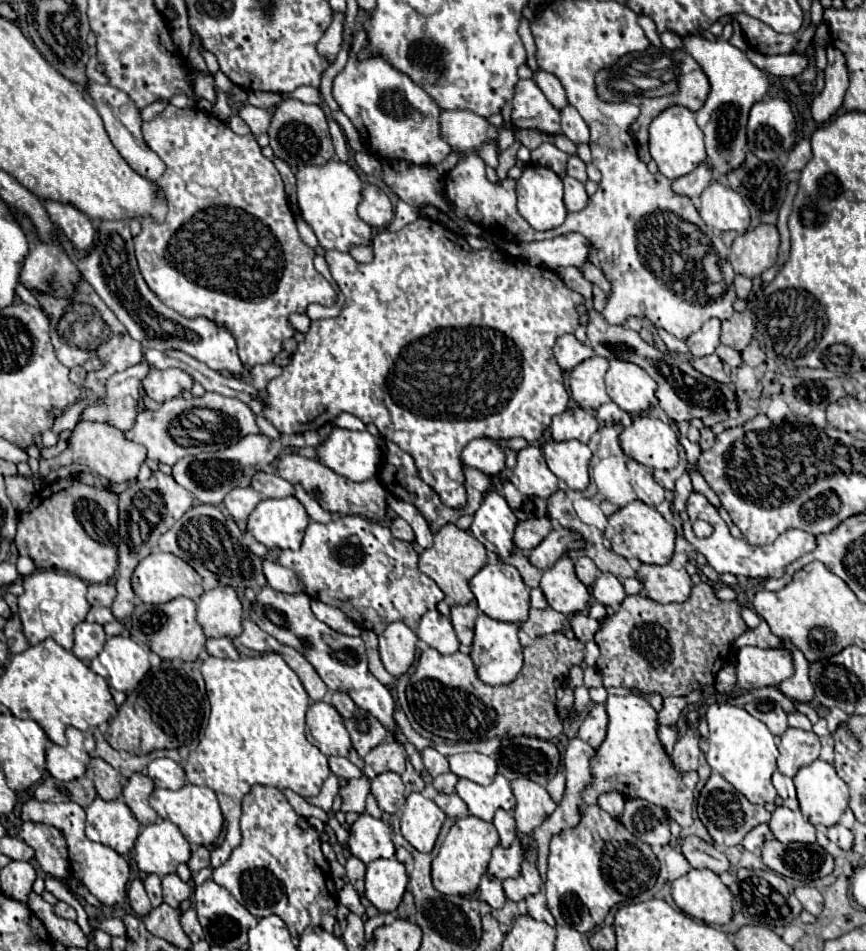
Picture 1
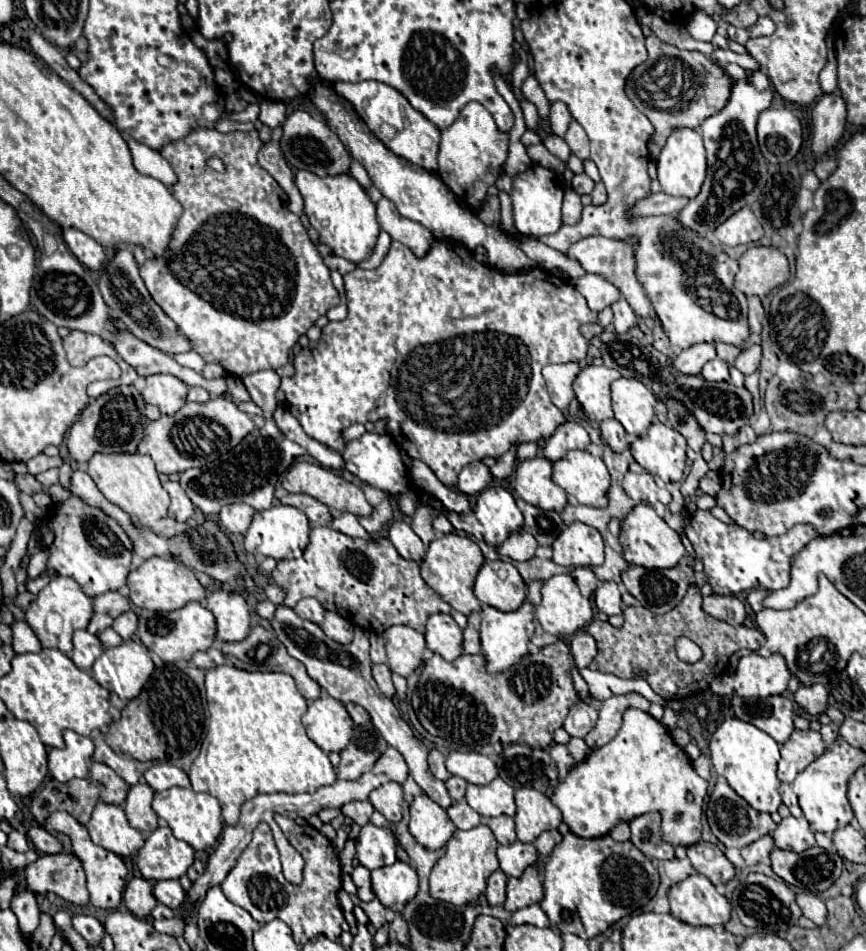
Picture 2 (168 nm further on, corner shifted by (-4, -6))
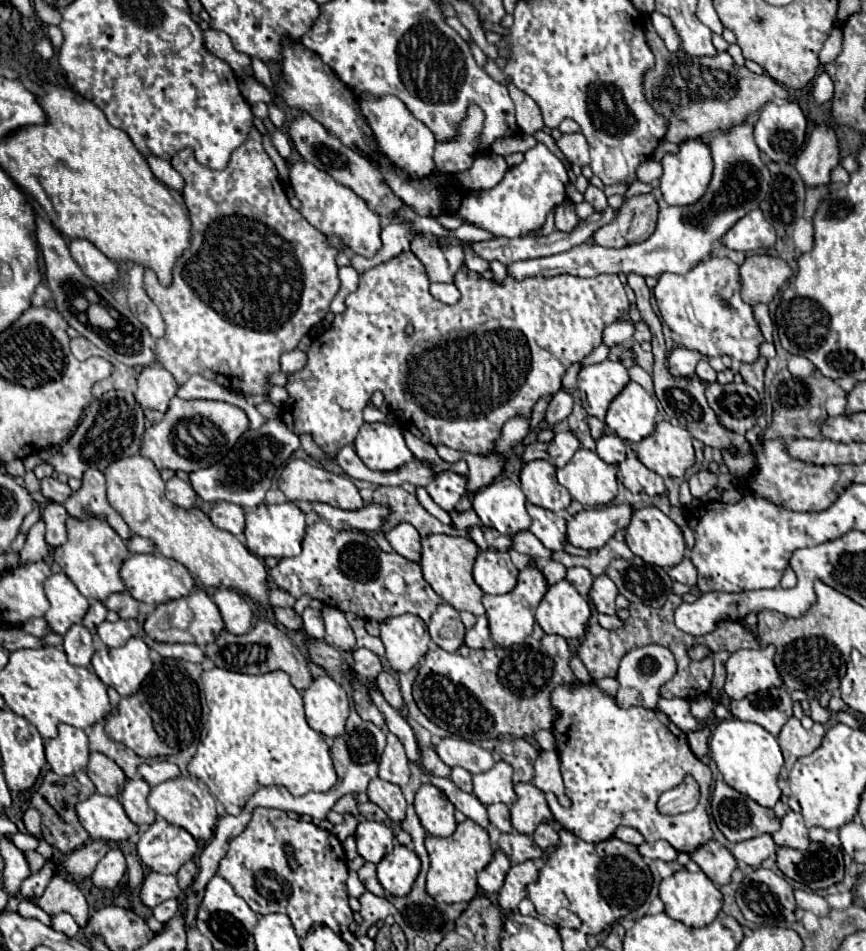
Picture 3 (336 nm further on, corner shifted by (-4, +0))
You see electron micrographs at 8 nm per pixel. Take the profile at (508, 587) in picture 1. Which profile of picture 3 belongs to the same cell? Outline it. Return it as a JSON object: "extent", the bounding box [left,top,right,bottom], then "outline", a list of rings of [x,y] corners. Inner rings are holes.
{"extent":[474,551,518,595],"outline":[[[480,551],[474,563],[476,585],[490,595],[504,595],[516,587],[518,569],[510,561],[508,553]]]}

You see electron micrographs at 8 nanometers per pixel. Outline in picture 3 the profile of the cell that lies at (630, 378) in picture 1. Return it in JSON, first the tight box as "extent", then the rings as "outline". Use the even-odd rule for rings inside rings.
{"extent":[606,381,658,443],"outline":[[[628,381],[624,391],[608,407],[606,425],[612,433],[626,441],[638,443],[654,431],[658,417],[656,401],[634,381]]]}

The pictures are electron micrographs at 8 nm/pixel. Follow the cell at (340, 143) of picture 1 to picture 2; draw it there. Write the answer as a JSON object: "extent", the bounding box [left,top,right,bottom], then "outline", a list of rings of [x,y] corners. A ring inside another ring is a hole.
{"extent":[350,161,372,193],"outline":[[[352,161],[352,167],[350,167],[350,175],[366,189],[366,193],[370,191],[370,187],[372,187],[372,181],[370,181],[370,177],[368,177],[368,173],[366,173],[366,169],[360,165],[360,163],[356,163],[356,161]]]}

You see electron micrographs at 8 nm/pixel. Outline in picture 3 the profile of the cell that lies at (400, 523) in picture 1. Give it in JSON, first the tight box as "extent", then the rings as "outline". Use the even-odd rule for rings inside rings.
{"extent":[386,523,422,563],"outline":[[[398,523],[392,531],[386,533],[386,539],[394,547],[394,551],[400,553],[402,557],[416,561],[416,563],[420,561],[420,551],[422,551],[420,535],[416,527],[412,527],[410,523]]]}

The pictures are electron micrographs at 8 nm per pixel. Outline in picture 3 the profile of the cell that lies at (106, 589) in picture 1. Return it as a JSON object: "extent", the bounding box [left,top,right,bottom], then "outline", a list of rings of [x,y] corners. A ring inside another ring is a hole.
{"extent":[102,591,138,619],"outline":[[[128,591],[112,593],[102,603],[108,607],[108,611],[118,613],[122,619],[130,619],[130,617],[136,617],[138,615],[138,601],[132,599],[132,595]]]}

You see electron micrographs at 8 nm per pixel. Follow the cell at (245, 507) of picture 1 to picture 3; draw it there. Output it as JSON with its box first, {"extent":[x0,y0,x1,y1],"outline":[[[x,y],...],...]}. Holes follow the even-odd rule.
{"extent":[208,501,246,535],"outline":[[[228,501],[216,503],[210,509],[208,517],[218,529],[230,531],[232,535],[242,535],[244,533],[244,525],[246,525],[244,523],[244,509],[236,503],[228,503]]]}

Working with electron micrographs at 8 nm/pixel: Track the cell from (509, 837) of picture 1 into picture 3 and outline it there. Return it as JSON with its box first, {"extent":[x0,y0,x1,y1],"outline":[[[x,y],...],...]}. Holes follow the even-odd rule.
{"extent":[488,803,512,833],"outline":[[[494,803],[494,805],[488,805],[488,817],[490,817],[490,823],[496,825],[502,833],[508,833],[512,831],[512,821],[510,821],[510,807],[504,805],[504,803]]]}

